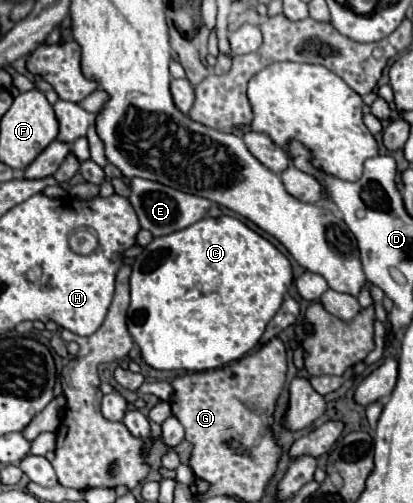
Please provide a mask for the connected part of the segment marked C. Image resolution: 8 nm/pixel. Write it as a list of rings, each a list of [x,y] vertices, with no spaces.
[[[219,216],[219,218],[203,218],[183,230],[171,232],[167,236],[159,236],[153,238],[153,242],[143,248],[143,252],[131,262],[133,264],[133,272],[131,272],[131,306],[129,306],[129,320],[127,320],[127,328],[133,336],[133,340],[139,344],[143,360],[157,368],[157,370],[193,370],[193,372],[201,372],[201,370],[213,370],[213,368],[221,368],[233,360],[239,360],[241,356],[245,356],[251,348],[257,346],[257,342],[261,340],[267,322],[275,316],[275,312],[279,310],[283,296],[287,294],[291,282],[293,282],[293,272],[291,272],[291,264],[289,260],[261,234],[257,234],[255,230],[251,230],[247,224],[243,224],[237,218],[231,216]]]

